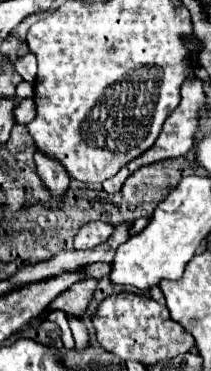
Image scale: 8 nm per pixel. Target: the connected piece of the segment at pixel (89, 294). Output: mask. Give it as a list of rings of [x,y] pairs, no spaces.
[[[87,278],[87,280],[81,280],[81,282],[73,284],[69,290],[65,290],[65,294],[59,294],[59,296],[47,306],[47,310],[43,312],[41,320],[45,320],[47,314],[53,312],[53,310],[61,310],[61,312],[65,312],[67,316],[81,318],[81,316],[87,312],[87,306],[89,306],[89,302],[91,302],[91,298],[93,298],[93,292],[95,292],[97,284],[99,284],[99,282],[93,280],[93,278]]]

